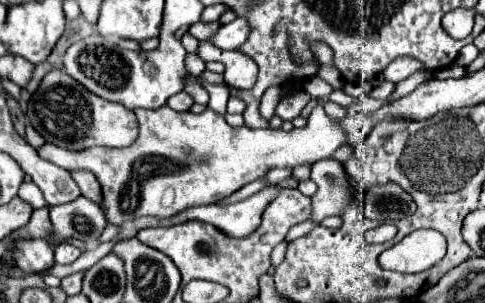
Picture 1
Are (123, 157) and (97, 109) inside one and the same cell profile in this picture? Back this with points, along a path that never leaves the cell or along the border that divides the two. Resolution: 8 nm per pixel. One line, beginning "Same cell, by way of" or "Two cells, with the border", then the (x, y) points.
Two cells, with the border (46, 143), (55, 144), (60, 148), (74, 152), (86, 151), (88, 148), (93, 147), (125, 148), (133, 144), (139, 134), (139, 124), (134, 111)

